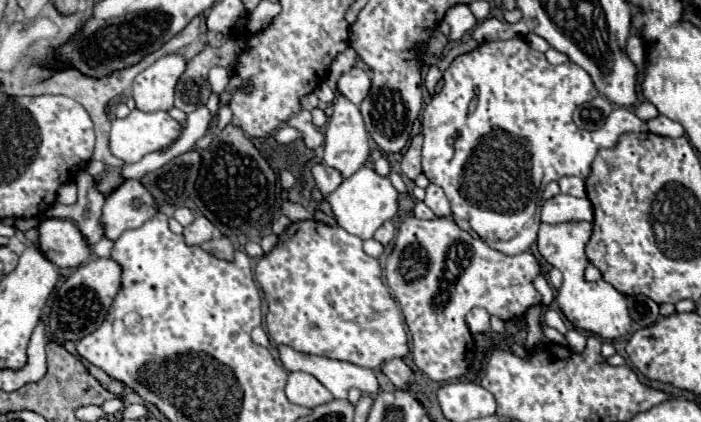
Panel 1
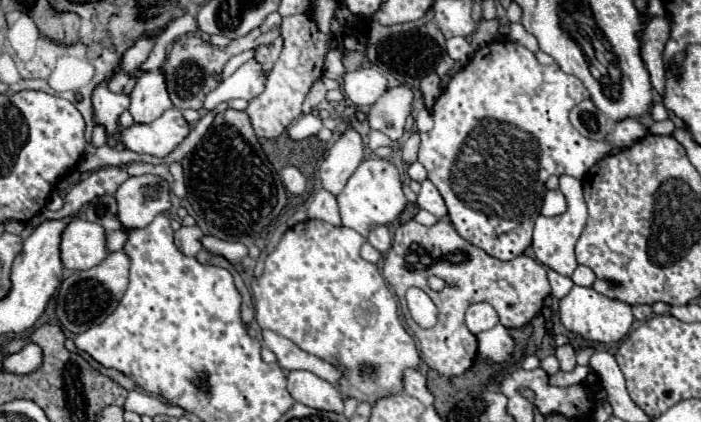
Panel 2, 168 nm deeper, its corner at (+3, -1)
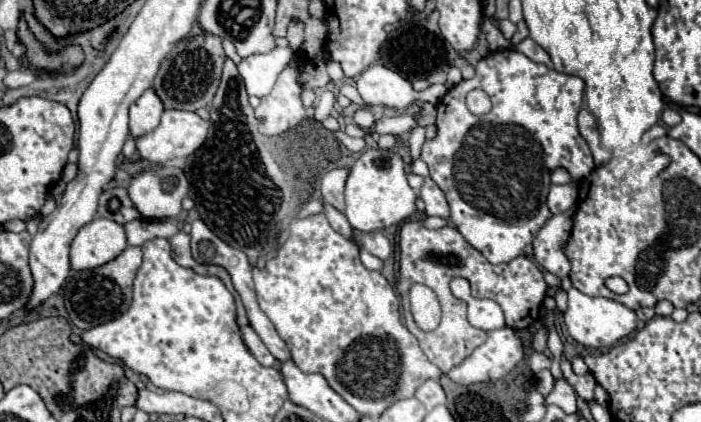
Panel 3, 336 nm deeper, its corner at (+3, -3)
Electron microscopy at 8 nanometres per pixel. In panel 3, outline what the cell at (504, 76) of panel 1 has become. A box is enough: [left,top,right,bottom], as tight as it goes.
[421,49,593,263]

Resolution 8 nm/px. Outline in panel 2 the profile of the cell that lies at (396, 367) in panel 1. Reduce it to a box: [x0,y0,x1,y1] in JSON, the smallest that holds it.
[403,369,433,405]

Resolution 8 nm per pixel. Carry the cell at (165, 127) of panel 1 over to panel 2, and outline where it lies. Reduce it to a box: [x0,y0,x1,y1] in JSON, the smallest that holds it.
[119,107,189,157]

